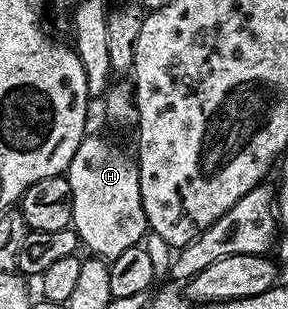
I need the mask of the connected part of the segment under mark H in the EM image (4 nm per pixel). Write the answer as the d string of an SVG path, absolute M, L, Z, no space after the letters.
M88 134L81 141L71 159L67 170L71 183L71 207L73 208L72 229L77 233L77 240L82 246L89 248L92 256L102 259L112 259L123 255L127 247L142 244L147 233L145 212L143 211L143 195L139 191L139 171L137 162L129 157L117 145L111 145L107 140Z

